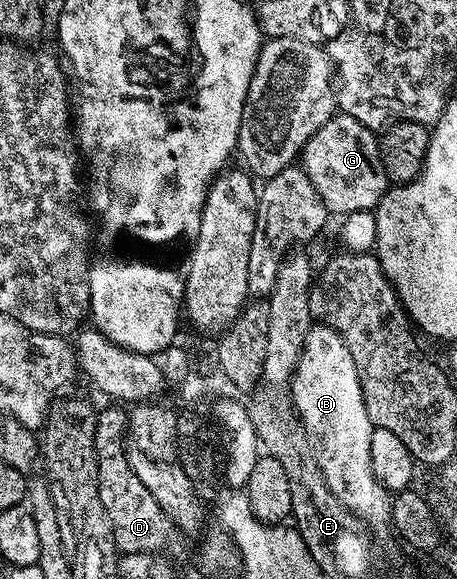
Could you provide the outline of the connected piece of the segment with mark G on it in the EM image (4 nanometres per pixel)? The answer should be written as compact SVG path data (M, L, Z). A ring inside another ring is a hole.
M342 113L332 115L313 137L309 137L301 152L301 166L313 181L317 193L321 193L332 216L346 217L358 211L374 211L389 190L376 132Z

